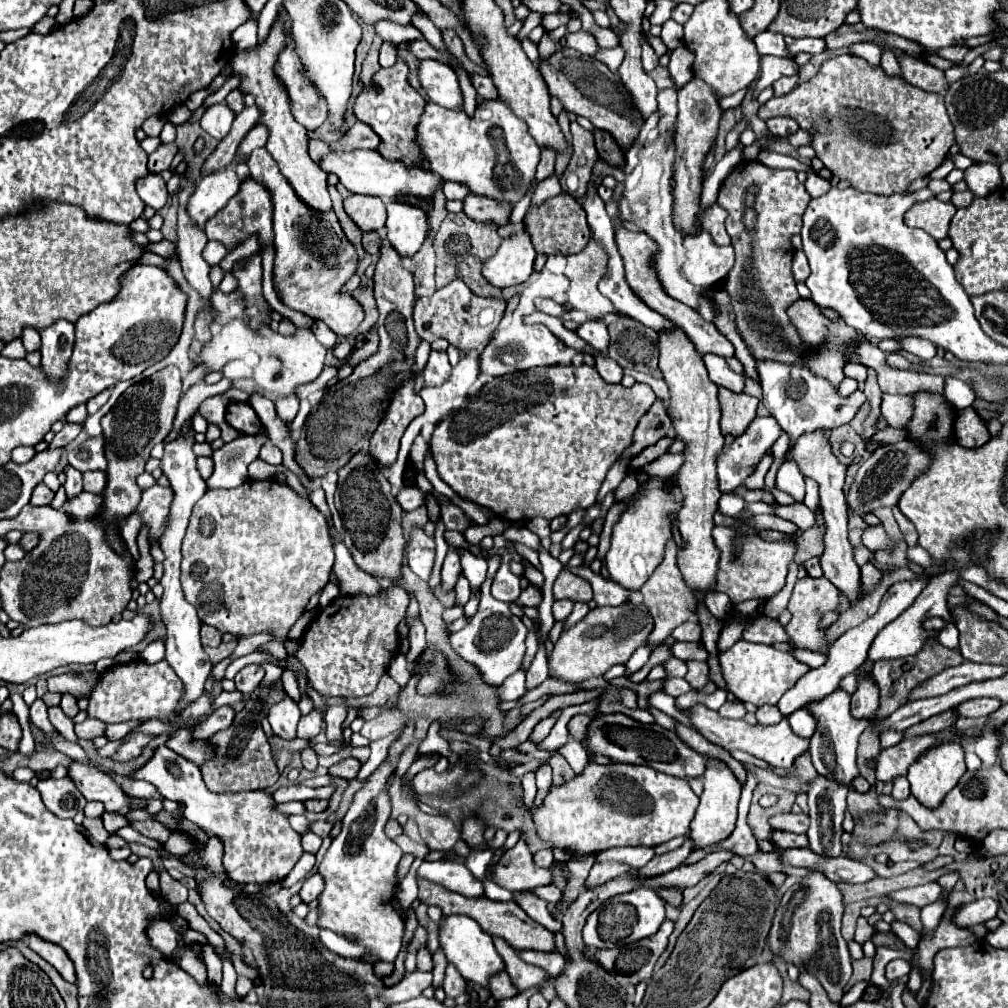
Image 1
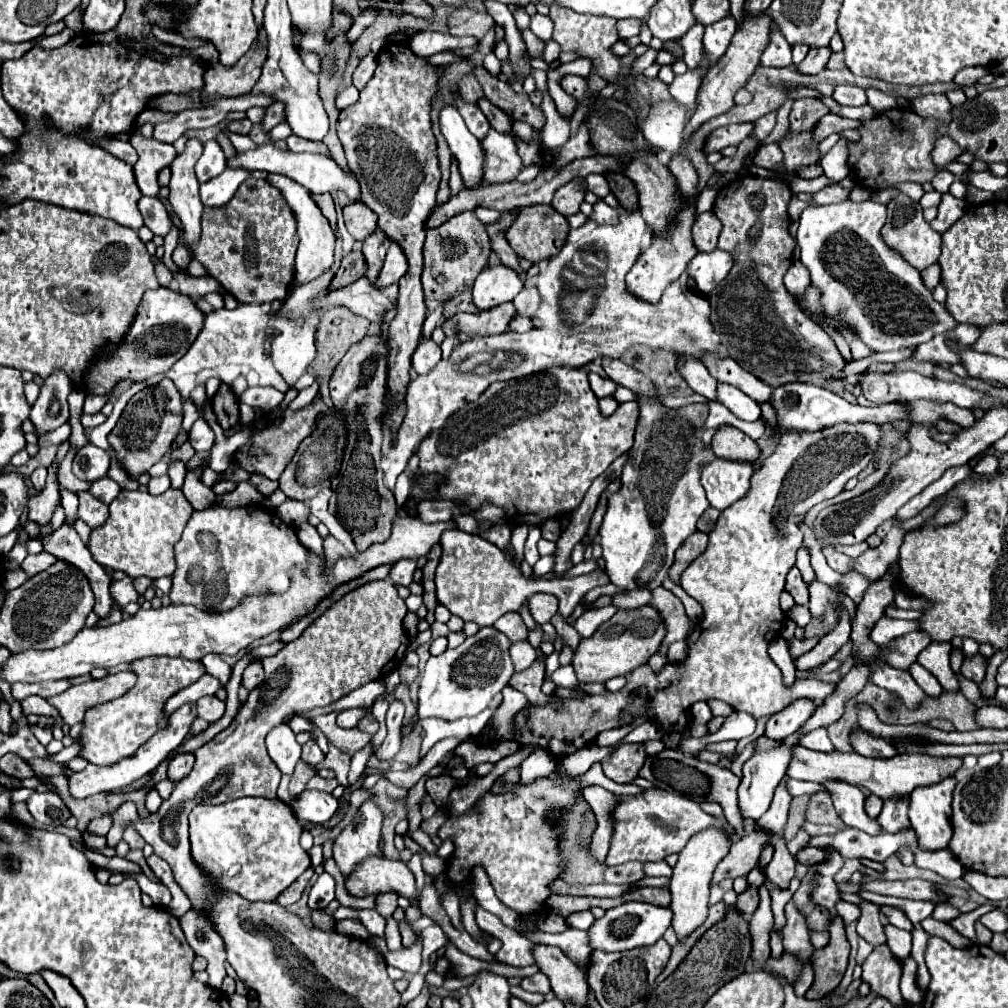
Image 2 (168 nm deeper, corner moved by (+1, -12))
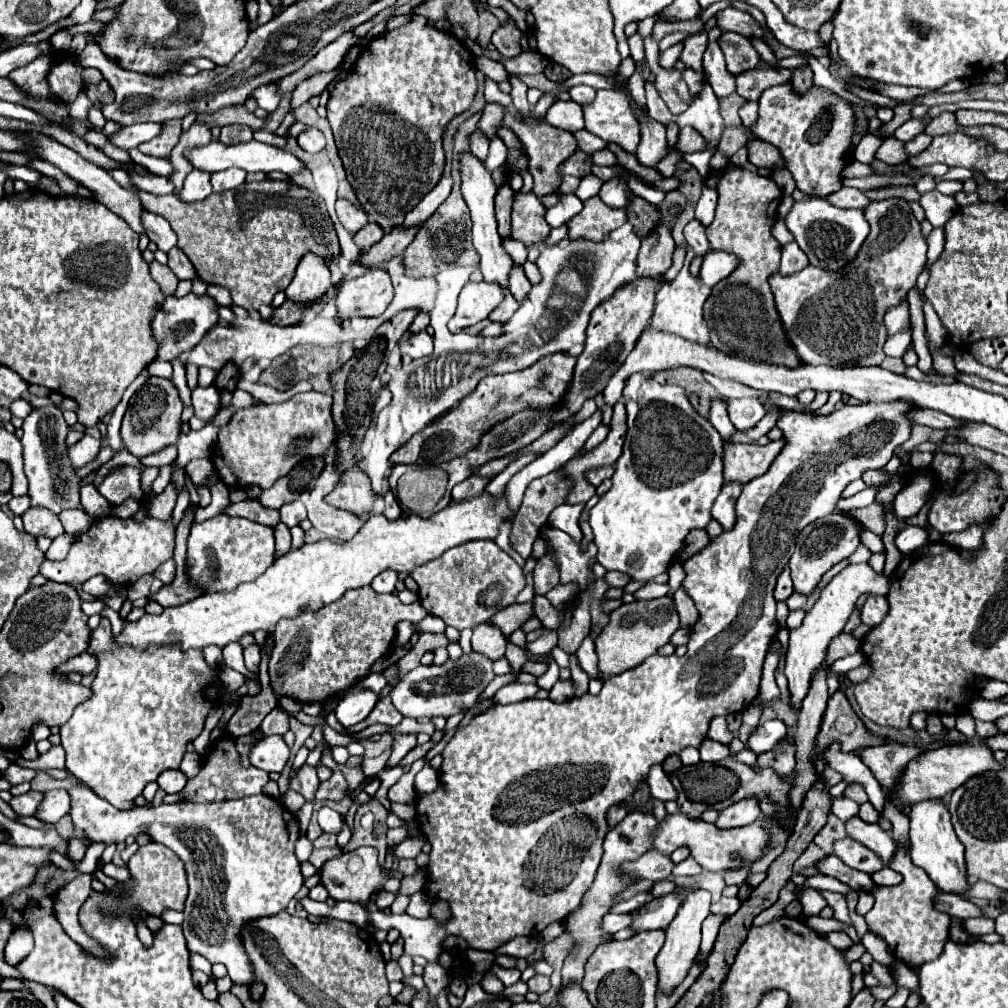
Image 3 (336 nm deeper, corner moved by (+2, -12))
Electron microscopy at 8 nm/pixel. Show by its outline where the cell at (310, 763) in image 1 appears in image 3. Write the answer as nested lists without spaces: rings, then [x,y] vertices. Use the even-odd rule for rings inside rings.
[[[322,807],[318,811],[318,823],[320,823],[322,831],[326,831],[326,833],[338,835],[342,831],[342,817],[330,807]]]

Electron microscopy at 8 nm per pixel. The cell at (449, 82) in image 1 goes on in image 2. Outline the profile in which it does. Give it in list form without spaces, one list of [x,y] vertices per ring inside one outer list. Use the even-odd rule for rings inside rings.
[[[445,105],[439,113],[441,133],[449,143],[451,153],[459,161],[459,169],[463,175],[465,187],[479,187],[481,185],[481,165],[483,165],[483,151],[479,139],[469,133],[461,113],[455,105]]]

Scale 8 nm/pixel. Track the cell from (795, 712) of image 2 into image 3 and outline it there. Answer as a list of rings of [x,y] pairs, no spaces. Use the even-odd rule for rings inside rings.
[[[772,719],[772,721],[760,723],[758,729],[750,735],[746,749],[754,751],[756,755],[772,751],[776,747],[776,743],[780,741],[780,737],[784,737],[784,735],[786,735],[786,725],[782,721]]]

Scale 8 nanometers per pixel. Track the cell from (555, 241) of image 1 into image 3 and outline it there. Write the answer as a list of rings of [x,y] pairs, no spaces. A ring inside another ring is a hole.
[[[528,191],[528,193],[514,193],[512,203],[512,239],[522,241],[524,245],[538,245],[544,241],[544,235],[548,235],[550,225],[544,219],[544,205],[540,199]]]

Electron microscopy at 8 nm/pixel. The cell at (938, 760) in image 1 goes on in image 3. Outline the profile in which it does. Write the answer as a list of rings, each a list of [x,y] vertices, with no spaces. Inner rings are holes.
[[[924,801],[912,805],[910,815],[910,839],[912,839],[912,863],[928,873],[928,877],[936,883],[942,893],[964,895],[968,891],[968,875],[966,875],[966,861],[964,861],[964,845],[958,841],[956,833],[952,831],[950,815],[944,801]]]

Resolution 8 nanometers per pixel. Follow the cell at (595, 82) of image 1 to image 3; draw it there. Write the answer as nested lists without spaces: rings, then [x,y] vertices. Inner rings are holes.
[[[658,225],[650,235],[642,239],[642,247],[636,261],[636,277],[660,279],[672,265],[674,239],[670,229]]]

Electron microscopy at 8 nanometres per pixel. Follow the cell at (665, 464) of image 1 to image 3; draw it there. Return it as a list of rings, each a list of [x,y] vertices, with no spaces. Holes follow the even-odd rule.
[[[726,483],[724,491],[720,491],[712,507],[712,515],[722,525],[722,531],[730,531],[732,525],[736,523],[736,501],[740,497],[740,491],[742,491],[740,483]]]

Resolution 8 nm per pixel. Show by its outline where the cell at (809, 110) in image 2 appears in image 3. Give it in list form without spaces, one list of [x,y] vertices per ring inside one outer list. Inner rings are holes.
[[[804,65],[804,67],[798,67],[792,71],[792,85],[794,85],[794,91],[798,91],[798,93],[804,93],[806,89],[810,89],[814,85],[810,65]]]

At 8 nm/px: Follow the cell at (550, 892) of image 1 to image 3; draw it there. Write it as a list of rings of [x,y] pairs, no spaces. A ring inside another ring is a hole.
[[[608,915],[608,919],[604,919],[604,931],[616,933],[616,931],[628,927],[630,923],[632,923],[632,919],[628,915]]]

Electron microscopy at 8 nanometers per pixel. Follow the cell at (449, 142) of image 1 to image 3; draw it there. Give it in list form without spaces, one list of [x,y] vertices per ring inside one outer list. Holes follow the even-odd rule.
[[[498,137],[492,139],[492,143],[490,143],[490,153],[488,153],[488,159],[486,159],[486,169],[488,169],[488,171],[494,171],[496,167],[504,165],[506,157],[508,157],[508,147],[504,145],[504,141],[498,139]]]

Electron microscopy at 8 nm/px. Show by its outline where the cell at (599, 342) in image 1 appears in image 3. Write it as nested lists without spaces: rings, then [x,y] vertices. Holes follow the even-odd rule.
[[[632,375],[622,391],[628,411],[628,435],[624,451],[616,461],[612,487],[590,509],[590,527],[598,547],[598,563],[608,571],[628,573],[634,581],[652,581],[656,575],[666,573],[674,563],[684,539],[692,529],[704,529],[710,521],[710,509],[724,487],[722,455],[724,441],[708,419],[700,417],[690,405],[686,393],[678,385],[660,385],[654,379]]]

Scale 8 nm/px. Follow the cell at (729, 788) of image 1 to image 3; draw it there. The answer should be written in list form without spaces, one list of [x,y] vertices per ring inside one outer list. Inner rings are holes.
[[[688,889],[686,901],[682,903],[680,911],[672,919],[666,929],[666,941],[656,955],[656,969],[658,969],[658,991],[664,995],[672,995],[672,991],[684,981],[688,975],[694,957],[700,947],[700,925],[710,913],[710,893],[704,889]]]

